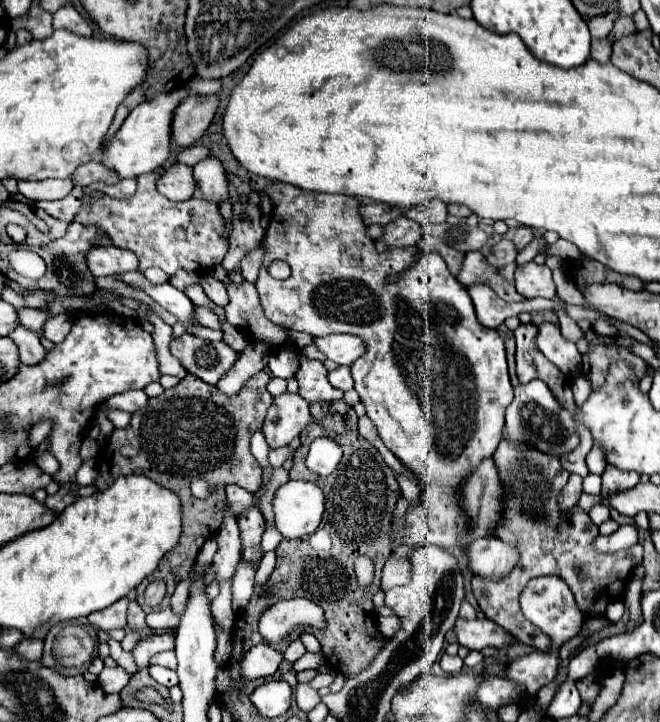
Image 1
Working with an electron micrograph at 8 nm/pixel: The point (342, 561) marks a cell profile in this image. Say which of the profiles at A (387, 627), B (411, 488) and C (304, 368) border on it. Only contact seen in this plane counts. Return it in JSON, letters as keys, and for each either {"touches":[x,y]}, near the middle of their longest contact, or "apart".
{"A":{"touches":[380,630]},"B":{"touches":[398,483]},"C":{"touches":[318,402]}}

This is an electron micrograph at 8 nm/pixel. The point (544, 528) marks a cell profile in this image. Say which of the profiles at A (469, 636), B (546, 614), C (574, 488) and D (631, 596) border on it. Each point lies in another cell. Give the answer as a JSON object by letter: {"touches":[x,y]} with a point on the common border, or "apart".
{"A":{"touches":[501,626]},"B":{"touches":[534,623]},"C":{"touches":[559,497]},"D":{"touches":[626,583]}}

